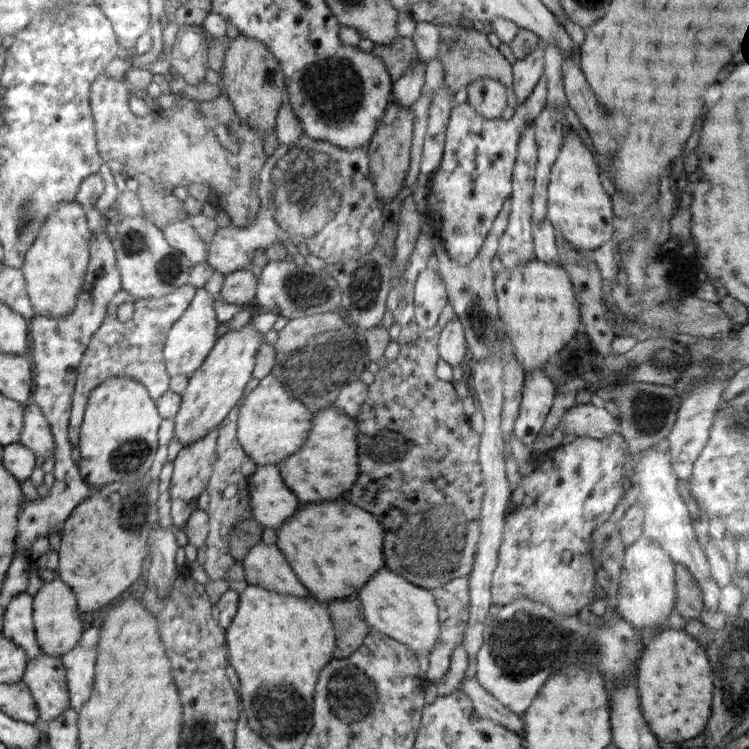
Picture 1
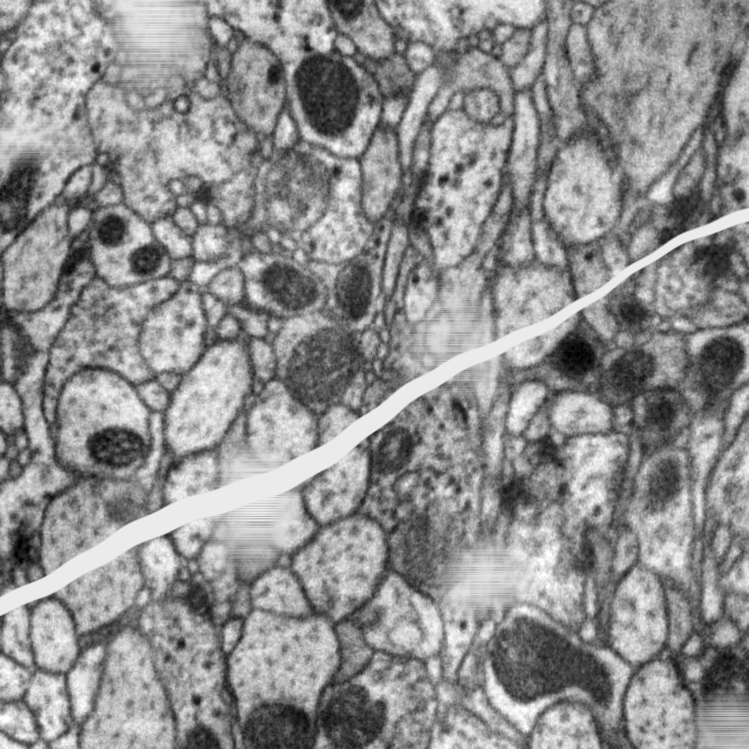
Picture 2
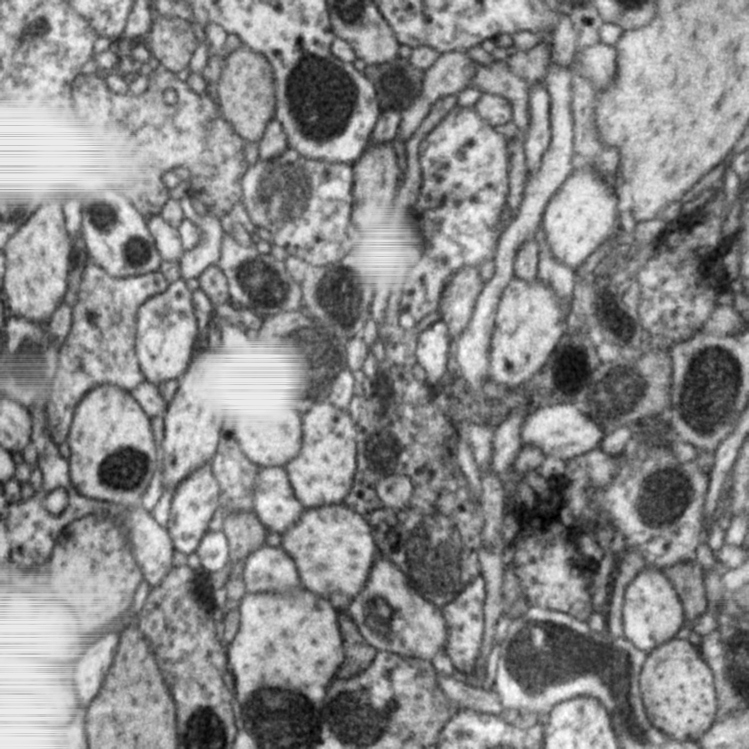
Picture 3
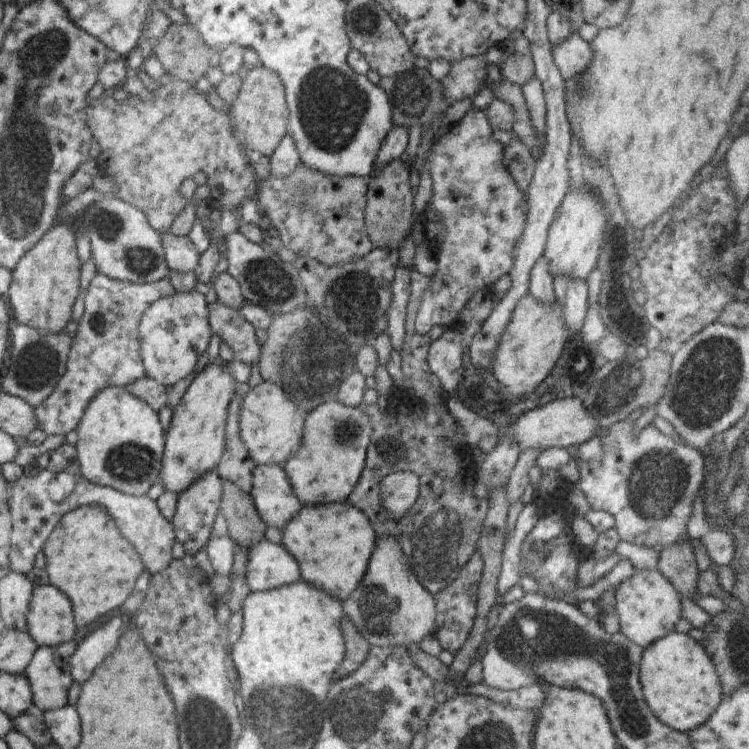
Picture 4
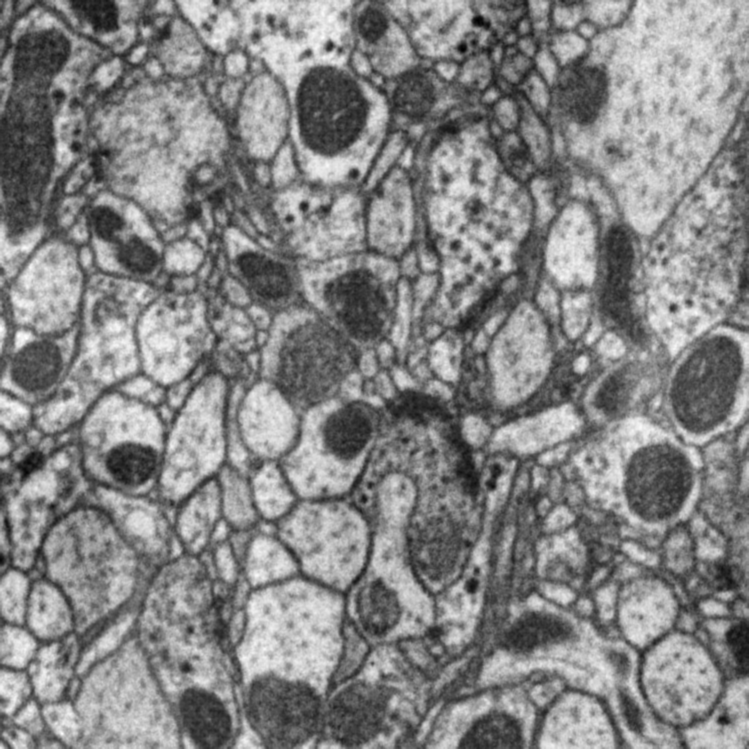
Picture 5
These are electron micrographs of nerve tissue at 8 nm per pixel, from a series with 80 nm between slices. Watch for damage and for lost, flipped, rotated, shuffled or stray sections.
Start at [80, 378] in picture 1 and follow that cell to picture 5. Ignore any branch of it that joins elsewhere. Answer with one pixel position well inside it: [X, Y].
[108, 354]

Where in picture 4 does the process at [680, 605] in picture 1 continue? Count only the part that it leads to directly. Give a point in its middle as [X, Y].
[678, 564]

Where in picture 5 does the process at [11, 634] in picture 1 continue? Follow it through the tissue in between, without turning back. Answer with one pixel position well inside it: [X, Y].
[15, 589]

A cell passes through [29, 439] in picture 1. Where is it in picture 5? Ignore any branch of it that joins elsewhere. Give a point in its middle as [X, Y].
[11, 413]

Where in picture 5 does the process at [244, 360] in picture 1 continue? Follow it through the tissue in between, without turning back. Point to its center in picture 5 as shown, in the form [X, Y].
[195, 448]

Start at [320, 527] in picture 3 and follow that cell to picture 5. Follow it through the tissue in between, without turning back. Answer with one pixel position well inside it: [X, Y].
[332, 540]

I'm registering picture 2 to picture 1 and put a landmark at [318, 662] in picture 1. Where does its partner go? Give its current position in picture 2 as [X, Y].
[318, 685]

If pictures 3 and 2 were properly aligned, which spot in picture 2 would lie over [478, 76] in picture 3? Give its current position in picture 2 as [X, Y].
[472, 72]

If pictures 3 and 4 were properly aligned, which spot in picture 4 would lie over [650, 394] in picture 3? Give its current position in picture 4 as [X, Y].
[650, 386]

